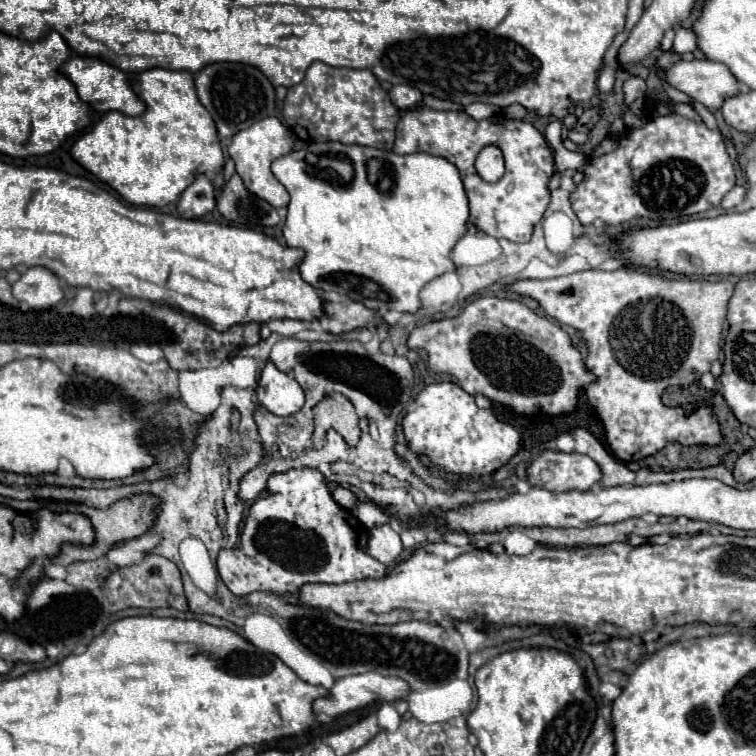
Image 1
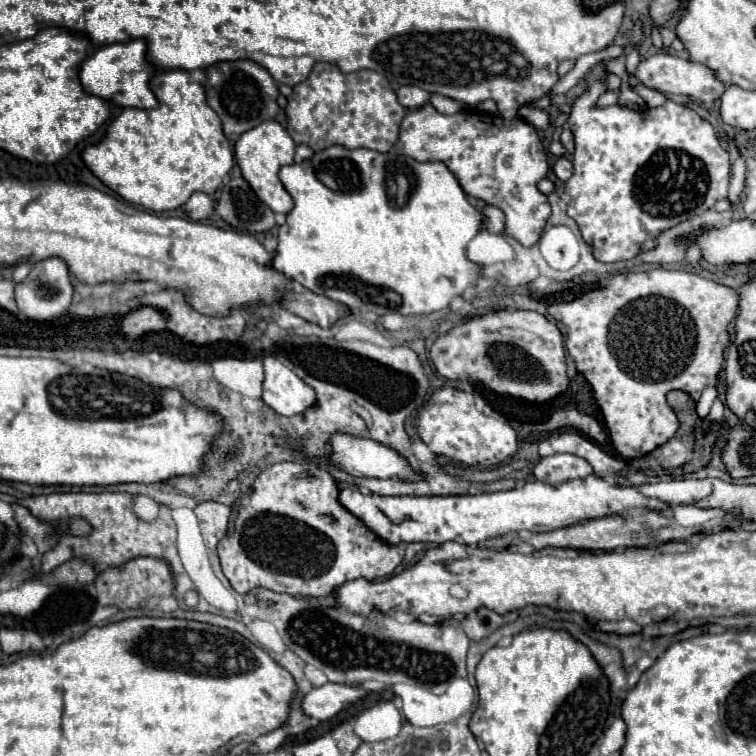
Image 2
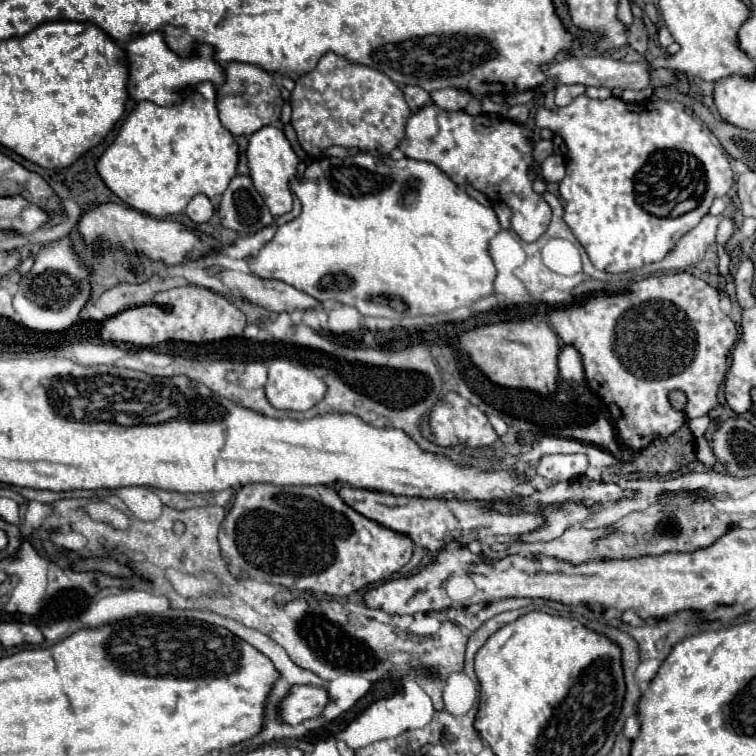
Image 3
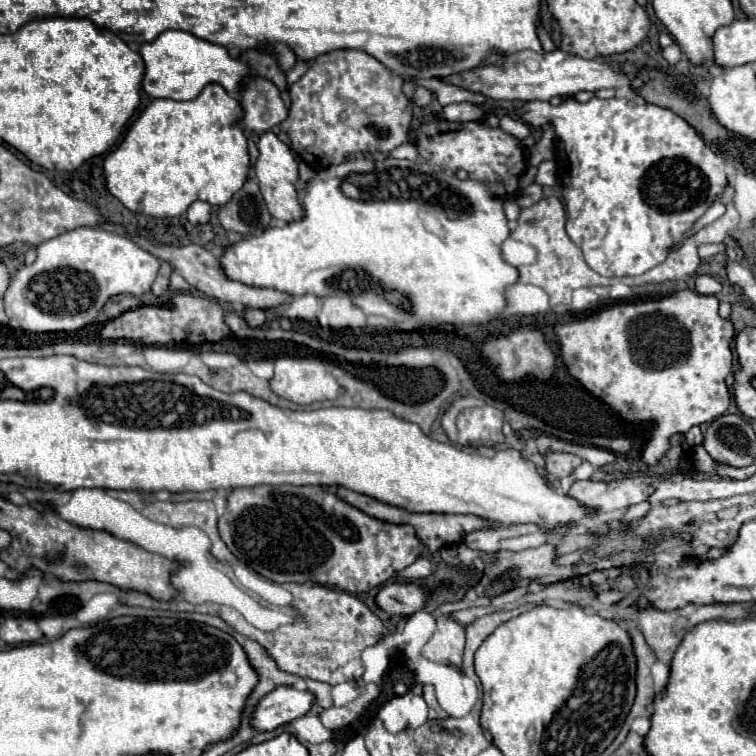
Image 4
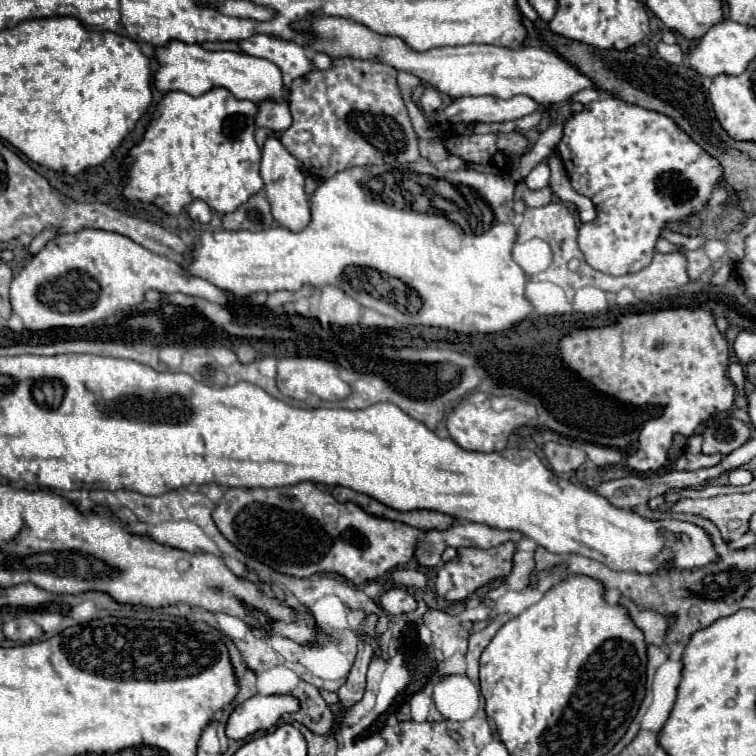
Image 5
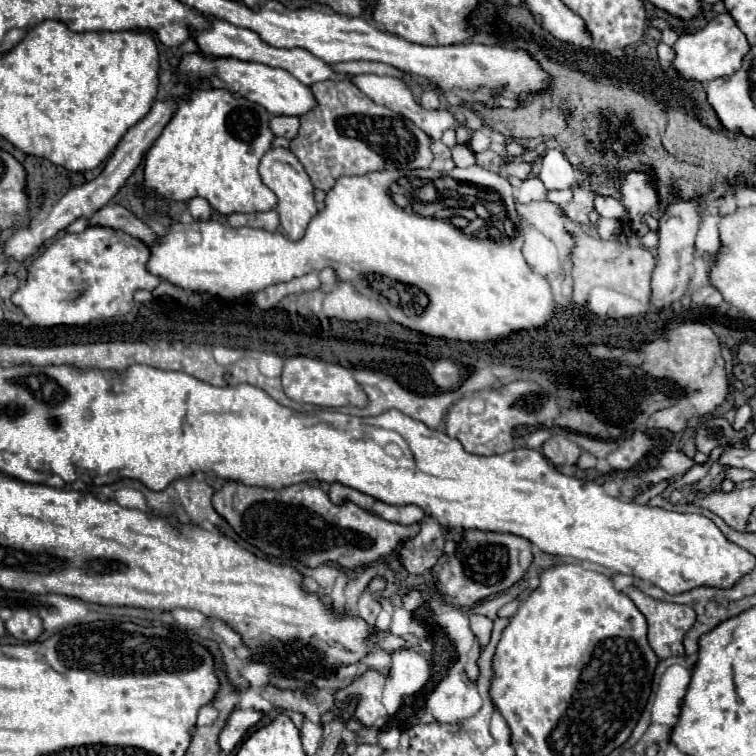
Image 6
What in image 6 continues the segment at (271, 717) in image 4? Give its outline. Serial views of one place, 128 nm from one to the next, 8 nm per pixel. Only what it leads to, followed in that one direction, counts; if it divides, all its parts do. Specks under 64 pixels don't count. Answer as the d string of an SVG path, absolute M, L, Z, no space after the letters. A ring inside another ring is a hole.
M248 708L248 710L234 710L228 718L228 722L224 724L222 732L220 732L220 748L222 752L230 752L238 742L240 738L244 738L244 734L248 732L248 728L256 726L260 720L262 720L262 712L254 710L254 708Z

